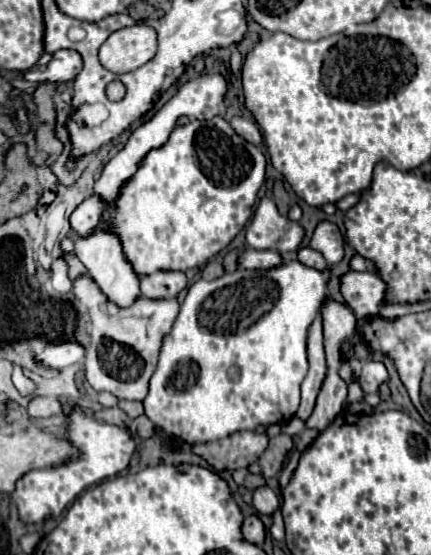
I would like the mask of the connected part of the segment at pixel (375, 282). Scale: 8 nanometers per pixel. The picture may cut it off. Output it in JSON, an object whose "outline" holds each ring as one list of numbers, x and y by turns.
{"outline":[[350,271,342,277,342,295,358,319,378,315,378,305,386,299,386,283,376,273]]}

